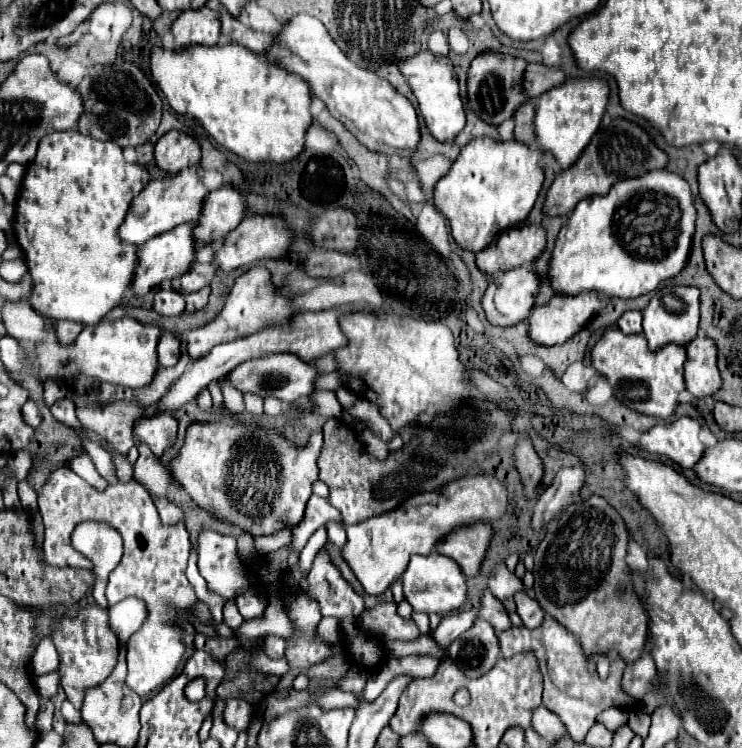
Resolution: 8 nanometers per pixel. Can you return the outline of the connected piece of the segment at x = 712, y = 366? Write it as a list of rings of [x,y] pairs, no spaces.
[[[697,336],[685,346],[685,388],[695,398],[713,396],[721,388],[721,376],[717,370],[717,348],[713,340]]]

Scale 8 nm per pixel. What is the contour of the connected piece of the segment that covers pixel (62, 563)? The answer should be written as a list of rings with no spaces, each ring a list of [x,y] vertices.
[[[59,468],[51,474],[49,482],[39,492],[39,512],[45,524],[45,560],[54,567],[93,568],[91,562],[71,545],[71,532],[79,522],[107,522],[121,534],[123,558],[119,566],[109,574],[105,596],[109,604],[117,604],[129,596],[141,598],[147,604],[149,618],[127,644],[127,686],[137,692],[141,700],[147,700],[177,672],[177,666],[185,652],[183,636],[179,632],[183,628],[181,622],[187,618],[187,610],[197,602],[193,588],[185,578],[191,548],[185,526],[163,526],[149,492],[141,484],[119,482],[117,486],[107,486],[105,492],[97,492],[69,468]]]

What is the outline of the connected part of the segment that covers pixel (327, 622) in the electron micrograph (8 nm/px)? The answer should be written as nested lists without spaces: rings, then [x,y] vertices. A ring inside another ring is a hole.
[[[323,618],[317,632],[319,632],[319,636],[321,636],[325,642],[331,642],[331,644],[339,642],[339,638],[341,638],[339,620],[335,620],[335,618]]]

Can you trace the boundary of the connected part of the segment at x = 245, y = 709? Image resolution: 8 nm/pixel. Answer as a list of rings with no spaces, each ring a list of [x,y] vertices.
[[[227,698],[225,700],[225,710],[223,710],[223,722],[231,728],[235,728],[237,732],[243,732],[249,722],[251,722],[251,704],[239,698]]]

